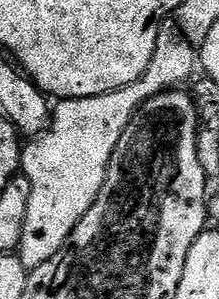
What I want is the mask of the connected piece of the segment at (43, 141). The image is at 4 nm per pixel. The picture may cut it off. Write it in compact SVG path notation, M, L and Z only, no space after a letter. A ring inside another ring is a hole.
M165 20L159 25L151 64L147 64L147 72L143 72L135 84L127 84L127 88L103 96L63 98L52 107L49 129L26 141L21 151L20 173L31 180L32 190L19 247L19 257L26 270L39 268L39 264L47 264L51 256L61 253L79 220L87 216L91 204L95 204L99 192L105 187L107 168L115 148L137 109L148 98L159 96L165 90L184 87L198 66L198 47L183 36L179 24Z

